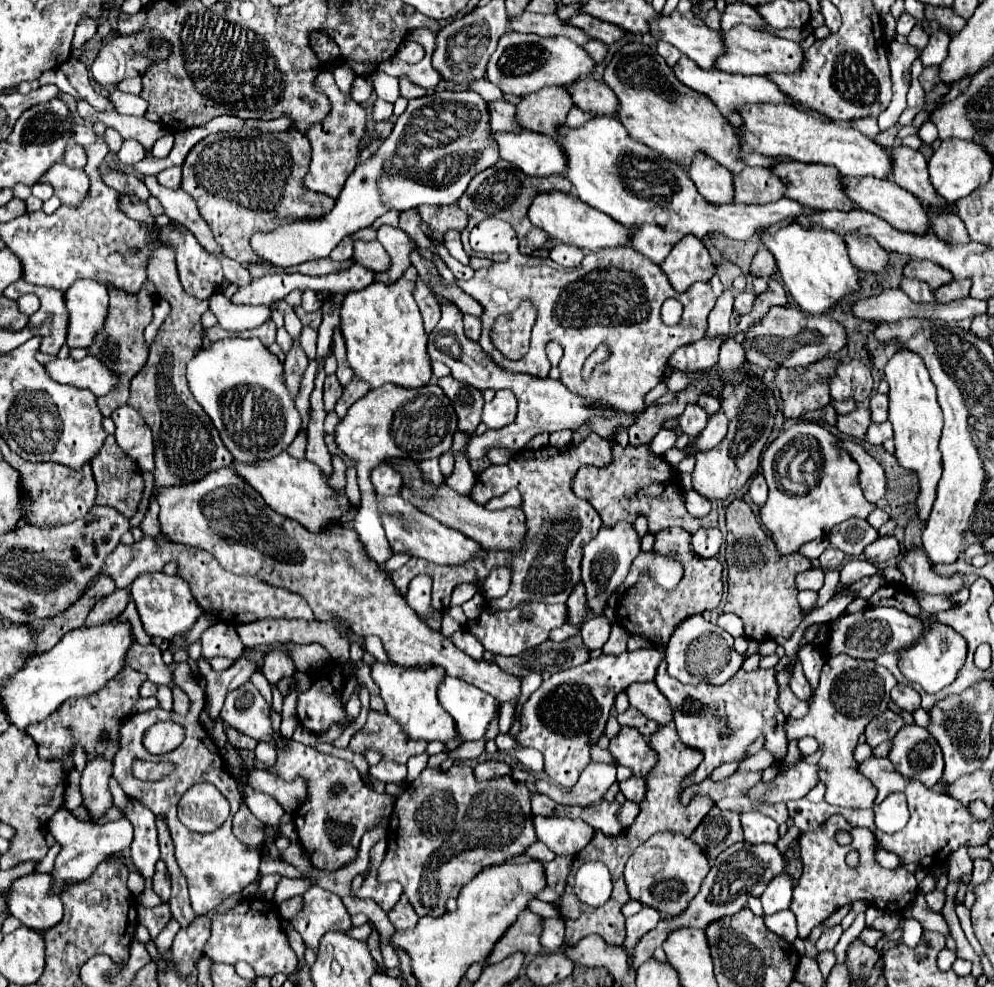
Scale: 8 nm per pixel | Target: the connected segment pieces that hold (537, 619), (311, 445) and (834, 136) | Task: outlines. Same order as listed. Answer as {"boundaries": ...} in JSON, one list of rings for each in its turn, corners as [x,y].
{"boundaries":[[[[532,602],[532,604],[526,604],[526,606],[516,606],[514,610],[508,610],[508,612],[484,610],[478,618],[468,620],[466,630],[474,638],[478,638],[478,642],[486,650],[490,650],[492,654],[514,656],[514,654],[520,654],[526,648],[534,648],[534,646],[546,642],[550,632],[554,628],[560,628],[566,622],[568,622],[568,608],[566,608],[566,604],[540,604],[540,602]]],[[[320,370],[316,376],[316,386],[314,392],[310,394],[310,408],[312,408],[312,422],[308,426],[308,448],[306,448],[306,458],[312,460],[322,468],[322,472],[332,474],[332,462],[330,462],[330,452],[324,442],[324,404],[322,404],[322,386],[324,386],[326,372]]],[[[786,104],[746,106],[742,108],[746,126],[742,130],[742,152],[760,152],[766,156],[788,156],[798,162],[816,162],[838,168],[848,178],[874,176],[878,180],[890,180],[894,170],[894,158],[890,148],[876,144],[858,130],[838,126],[814,118],[810,112],[796,110]]]]}

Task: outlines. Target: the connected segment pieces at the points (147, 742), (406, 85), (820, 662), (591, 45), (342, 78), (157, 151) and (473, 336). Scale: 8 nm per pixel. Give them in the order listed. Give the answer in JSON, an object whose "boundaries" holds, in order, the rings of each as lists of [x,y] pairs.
{"boundaries":[[[[158,722],[154,724],[146,736],[144,736],[144,746],[152,754],[166,754],[174,750],[184,738],[184,730],[180,724],[174,722]]],[[[406,76],[400,78],[400,94],[406,98],[406,100],[412,100],[412,98],[418,98],[418,96],[424,96],[426,90],[414,82],[410,82]]],[[[804,644],[798,650],[798,660],[800,660],[802,668],[804,668],[804,674],[806,674],[808,682],[812,684],[812,688],[816,688],[820,670],[824,666],[824,654],[822,654],[822,650],[816,644]]],[[[590,40],[584,46],[584,50],[588,50],[588,54],[592,54],[596,58],[596,62],[602,62],[606,58],[606,54],[608,54],[608,46],[604,42],[600,42],[600,40],[594,40],[594,42]]],[[[334,64],[332,74],[334,74],[336,84],[342,90],[342,94],[350,96],[350,88],[352,88],[352,82],[354,82],[354,72],[346,64]]],[[[168,132],[168,134],[164,134],[160,140],[156,140],[156,144],[154,144],[154,148],[152,148],[152,154],[158,156],[158,158],[166,158],[168,152],[172,150],[172,146],[174,146],[174,134]]],[[[466,314],[466,316],[464,316],[464,332],[468,334],[470,340],[478,340],[478,338],[480,338],[480,332],[482,332],[480,320],[478,320],[476,316]]]]}

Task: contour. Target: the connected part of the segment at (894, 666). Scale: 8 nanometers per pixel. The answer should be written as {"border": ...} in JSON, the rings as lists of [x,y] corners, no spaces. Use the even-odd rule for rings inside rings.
{"border":[[[882,654],[876,662],[878,662],[878,664],[882,664],[884,668],[888,668],[900,684],[906,684],[906,678],[900,674],[900,670],[898,670],[898,658],[896,658],[894,654]]]}

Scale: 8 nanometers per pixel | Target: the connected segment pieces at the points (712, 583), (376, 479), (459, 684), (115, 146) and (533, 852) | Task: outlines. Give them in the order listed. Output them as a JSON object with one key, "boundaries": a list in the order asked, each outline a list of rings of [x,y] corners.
{"boundaries":[[[[668,528],[656,534],[656,552],[672,554],[684,564],[684,578],[680,580],[678,588],[672,592],[662,590],[648,578],[640,578],[636,586],[632,586],[622,598],[618,608],[618,622],[630,632],[644,636],[646,640],[654,642],[654,646],[666,646],[670,642],[672,632],[678,624],[684,622],[684,618],[692,614],[702,614],[704,610],[714,610],[720,604],[722,598],[722,566],[716,558],[700,558],[692,550],[692,534],[682,528]]],[[[388,464],[376,466],[372,470],[370,478],[376,488],[376,494],[380,494],[380,496],[394,496],[394,494],[400,494],[400,490],[402,490],[402,474],[396,472]]],[[[444,678],[438,688],[438,700],[444,710],[454,718],[460,742],[484,738],[492,720],[500,716],[500,702],[460,678]]],[[[106,128],[104,142],[106,142],[106,146],[110,148],[110,152],[117,153],[118,150],[120,150],[120,144],[122,144],[122,136],[120,136],[114,128]]],[[[537,840],[524,851],[524,855],[540,859],[543,862],[552,861],[556,855],[541,841]]]]}

